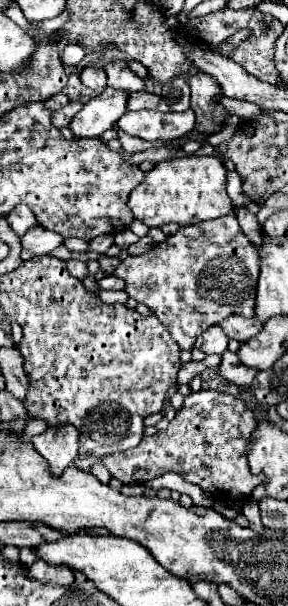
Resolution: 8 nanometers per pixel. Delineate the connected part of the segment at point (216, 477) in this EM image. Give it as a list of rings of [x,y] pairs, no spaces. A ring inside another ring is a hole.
[[[197,391],[185,397],[185,405],[177,411],[169,427],[153,437],[143,437],[135,451],[121,451],[105,457],[101,463],[121,483],[147,483],[167,471],[179,473],[187,483],[199,485],[217,499],[243,501],[261,483],[249,471],[247,445],[255,431],[253,411],[239,399],[219,391]]]

